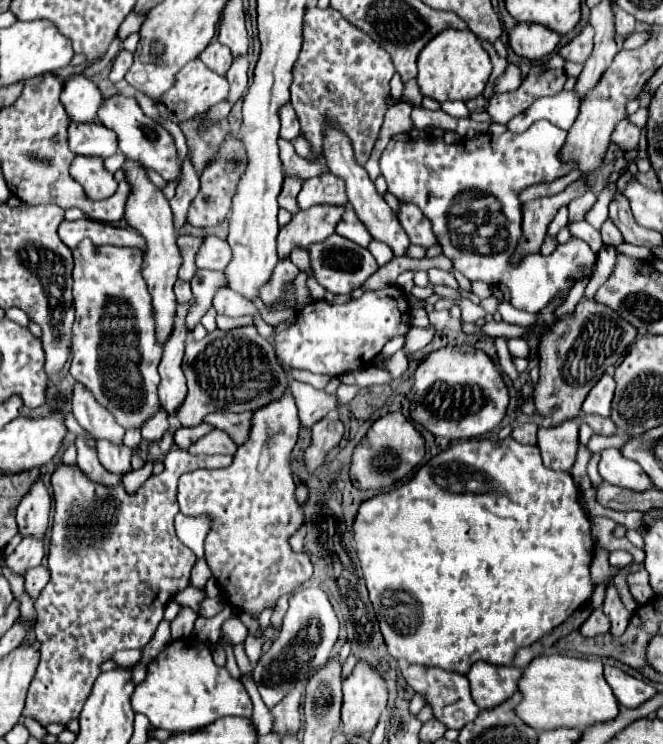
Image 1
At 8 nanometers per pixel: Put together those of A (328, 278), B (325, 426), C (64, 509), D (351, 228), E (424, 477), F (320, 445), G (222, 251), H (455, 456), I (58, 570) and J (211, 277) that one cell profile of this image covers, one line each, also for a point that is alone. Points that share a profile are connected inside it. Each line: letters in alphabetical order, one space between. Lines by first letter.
A
B F
C I
D
E H
G
J

